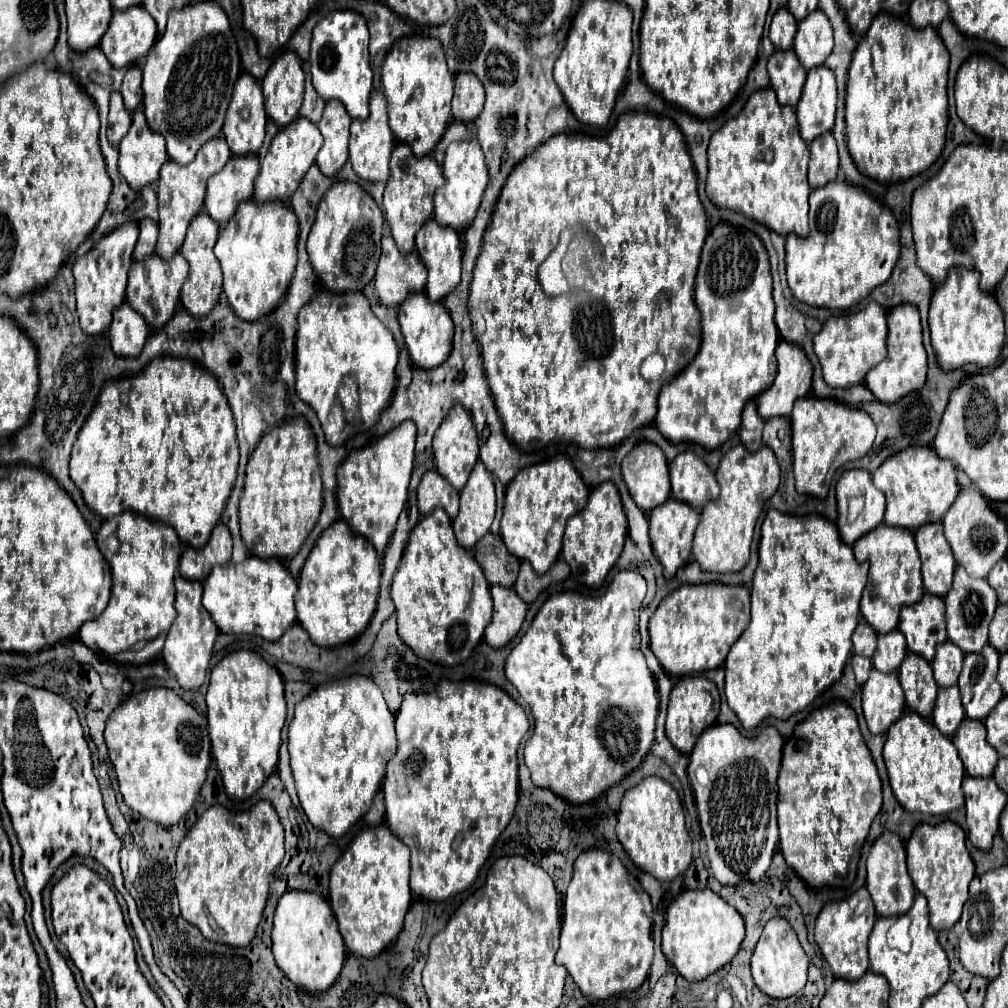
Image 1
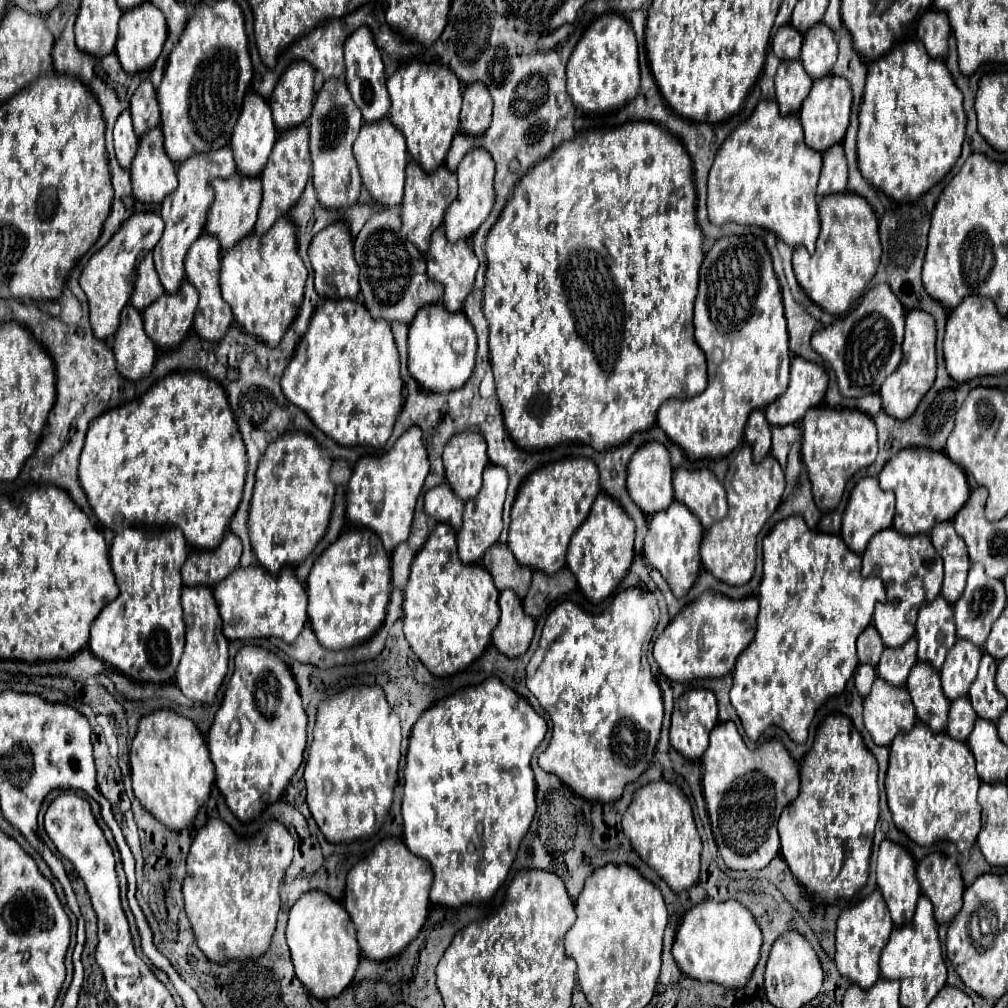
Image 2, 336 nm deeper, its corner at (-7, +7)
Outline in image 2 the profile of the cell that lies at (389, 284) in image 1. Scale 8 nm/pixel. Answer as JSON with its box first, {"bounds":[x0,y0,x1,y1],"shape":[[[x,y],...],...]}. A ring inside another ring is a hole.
{"bounds":[354,209,442,325],"shape":[[[382,209],[366,221],[354,239],[354,257],[360,267],[360,293],[374,319],[410,325],[420,307],[438,303],[442,297],[440,283],[430,281],[426,275],[424,255],[402,233],[400,209]]]}

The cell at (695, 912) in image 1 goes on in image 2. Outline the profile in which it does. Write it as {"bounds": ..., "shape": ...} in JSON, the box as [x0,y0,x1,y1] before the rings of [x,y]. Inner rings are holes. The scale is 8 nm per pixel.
{"bounds":[672,899,762,989],"shape":[[[706,899],[694,905],[682,919],[672,955],[680,971],[698,981],[712,981],[728,989],[742,989],[760,959],[762,931],[756,925],[752,913],[738,901],[712,901]]]}

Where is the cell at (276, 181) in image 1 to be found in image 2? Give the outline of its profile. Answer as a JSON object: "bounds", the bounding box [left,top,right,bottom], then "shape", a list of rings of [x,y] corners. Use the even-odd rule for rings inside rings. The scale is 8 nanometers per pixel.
{"bounds":[254,125,312,237],"shape":[[[300,125],[300,127],[292,127],[292,131],[284,131],[280,135],[280,139],[276,141],[272,155],[260,175],[260,181],[264,187],[264,199],[260,203],[256,231],[254,231],[258,237],[262,237],[274,225],[276,219],[288,215],[288,211],[300,199],[300,195],[308,183],[310,169],[312,169],[312,159],[310,159],[310,151],[308,151],[308,127]]]}

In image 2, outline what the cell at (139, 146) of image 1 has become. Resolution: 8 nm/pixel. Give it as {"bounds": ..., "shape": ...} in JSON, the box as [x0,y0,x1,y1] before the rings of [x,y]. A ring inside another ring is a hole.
{"bounds":[132,127,176,203],"shape":[[[154,127],[140,137],[138,153],[132,161],[132,189],[144,203],[162,203],[176,189],[176,167],[164,151],[162,129]]]}

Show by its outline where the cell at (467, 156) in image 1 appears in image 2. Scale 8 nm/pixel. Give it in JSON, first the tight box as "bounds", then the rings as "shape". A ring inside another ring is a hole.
{"bounds":[444,149,494,241],"shape":[[[472,149],[464,155],[464,159],[460,161],[458,169],[458,185],[460,185],[460,193],[458,199],[448,207],[446,217],[444,217],[444,227],[446,227],[446,237],[450,241],[458,241],[458,239],[470,239],[476,229],[488,219],[492,207],[494,207],[494,163],[492,157],[488,155],[488,151],[482,149]]]}

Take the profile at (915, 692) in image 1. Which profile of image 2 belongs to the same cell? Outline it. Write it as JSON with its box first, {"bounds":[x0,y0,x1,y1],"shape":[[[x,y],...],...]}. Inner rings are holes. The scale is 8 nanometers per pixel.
{"bounds":[906,663,950,733],"shape":[[[916,663],[908,675],[906,689],[912,695],[916,717],[932,731],[942,733],[946,729],[950,701],[942,693],[940,673],[934,667],[928,667],[928,663]]]}

